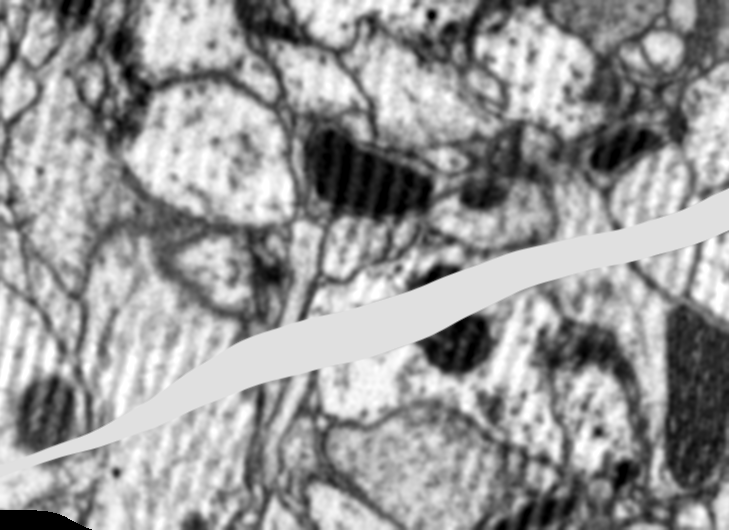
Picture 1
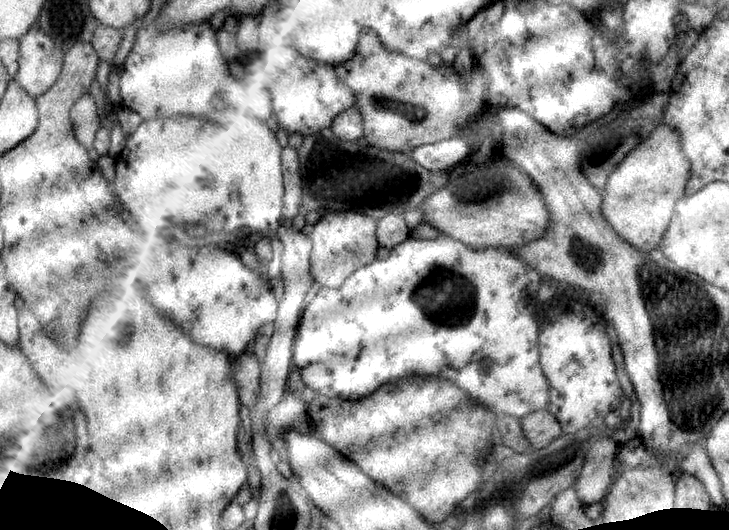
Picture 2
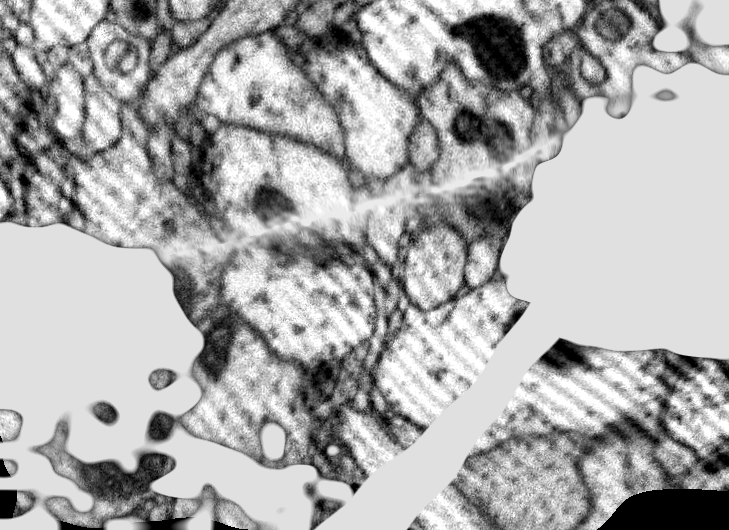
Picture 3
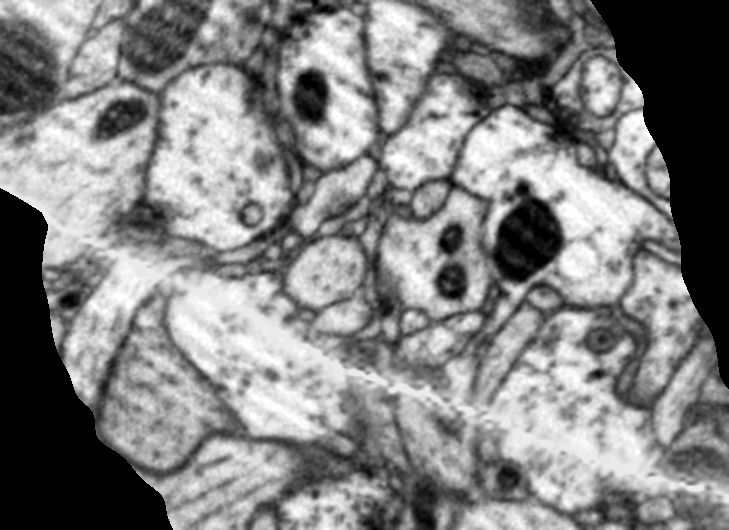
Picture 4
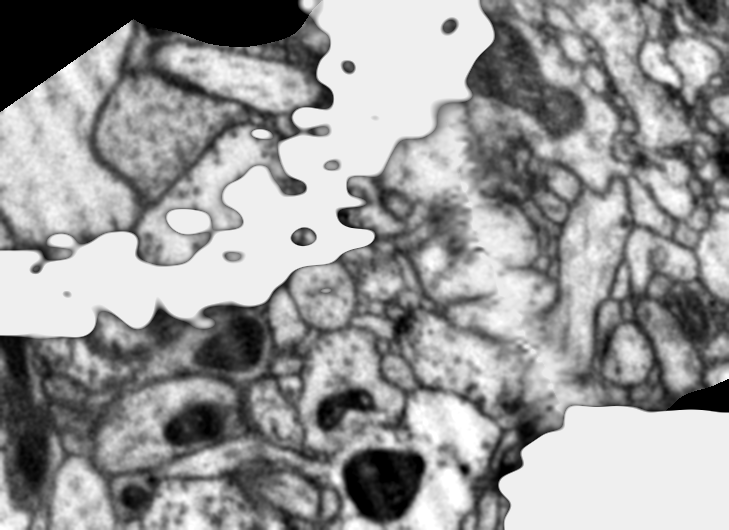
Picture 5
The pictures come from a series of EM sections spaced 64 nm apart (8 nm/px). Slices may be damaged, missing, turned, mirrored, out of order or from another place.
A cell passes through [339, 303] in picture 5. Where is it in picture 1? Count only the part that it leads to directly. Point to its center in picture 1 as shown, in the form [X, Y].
[354, 241]

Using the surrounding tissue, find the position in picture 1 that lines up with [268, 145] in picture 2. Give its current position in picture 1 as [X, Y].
[273, 139]

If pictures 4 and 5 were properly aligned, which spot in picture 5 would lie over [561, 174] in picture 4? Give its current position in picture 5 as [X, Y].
[445, 504]

